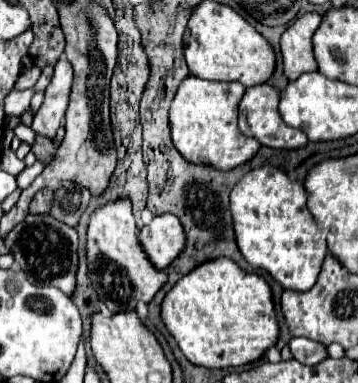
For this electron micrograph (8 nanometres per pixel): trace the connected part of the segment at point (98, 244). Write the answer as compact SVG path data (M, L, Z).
M127 198L109 202L91 216L87 228L87 264L95 292L113 314L135 310L137 302L149 304L167 282L167 274L159 272L147 254L143 254L143 248L139 248L137 224Z

